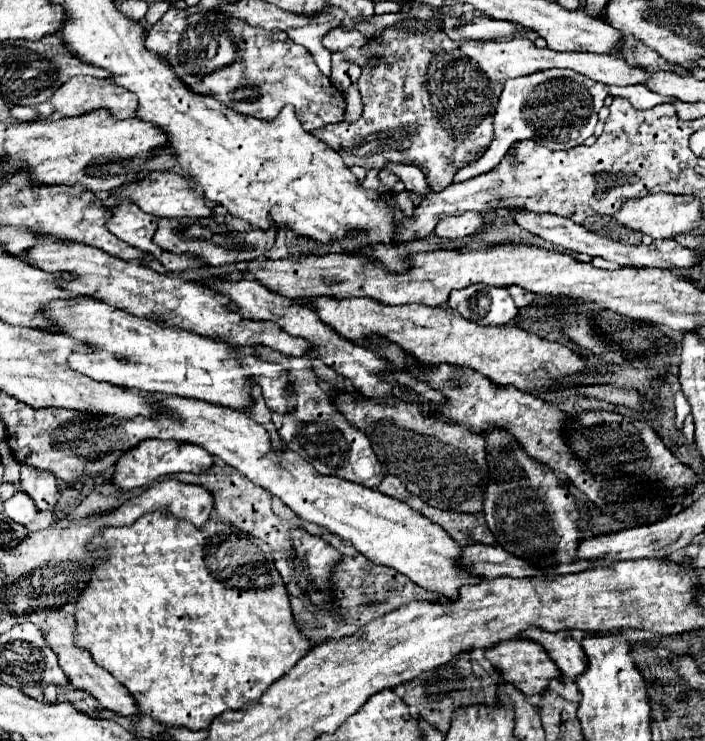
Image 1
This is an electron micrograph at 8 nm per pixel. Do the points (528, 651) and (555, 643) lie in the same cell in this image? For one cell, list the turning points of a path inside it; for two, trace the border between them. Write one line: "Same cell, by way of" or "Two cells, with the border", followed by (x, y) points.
Two cells, with the border (519, 637), (533, 640), (542, 645), (550, 655), (551, 661), (554, 661), (555, 665), (558, 666), (561, 679)

